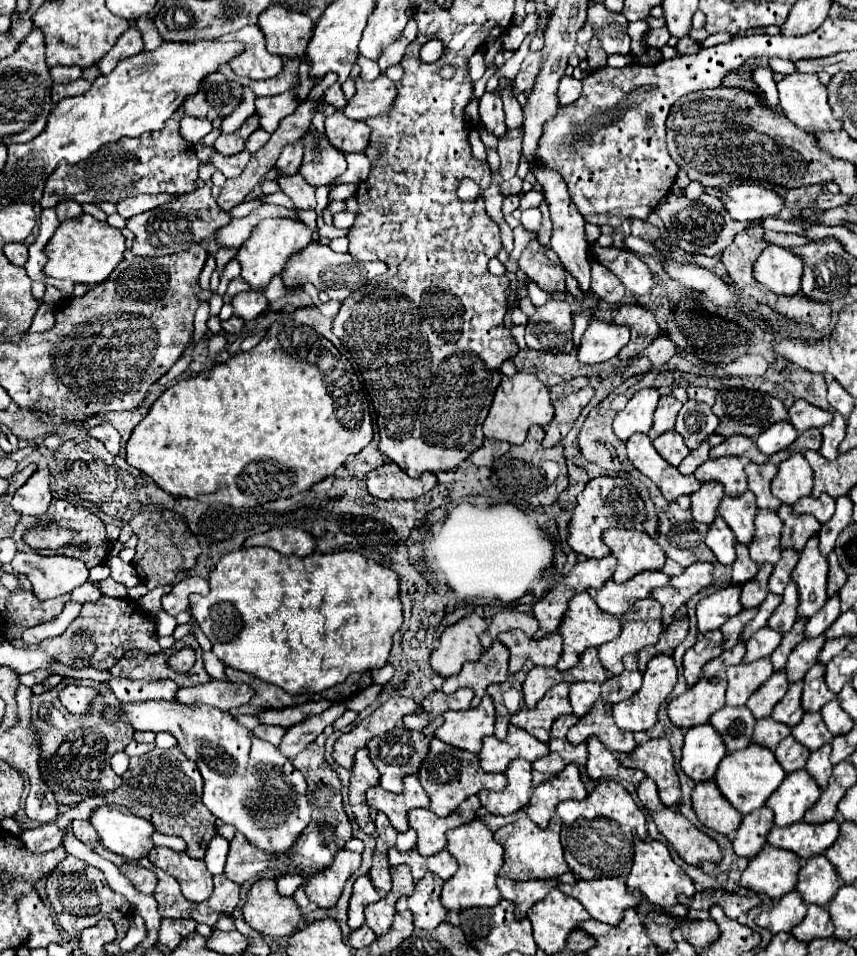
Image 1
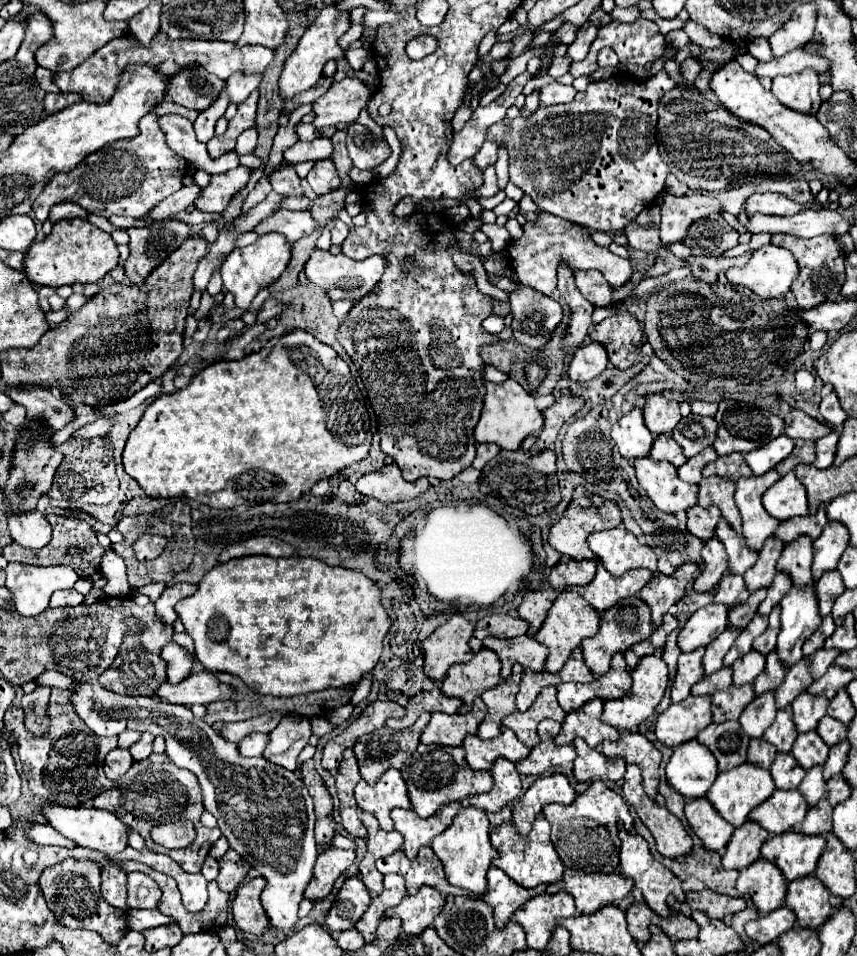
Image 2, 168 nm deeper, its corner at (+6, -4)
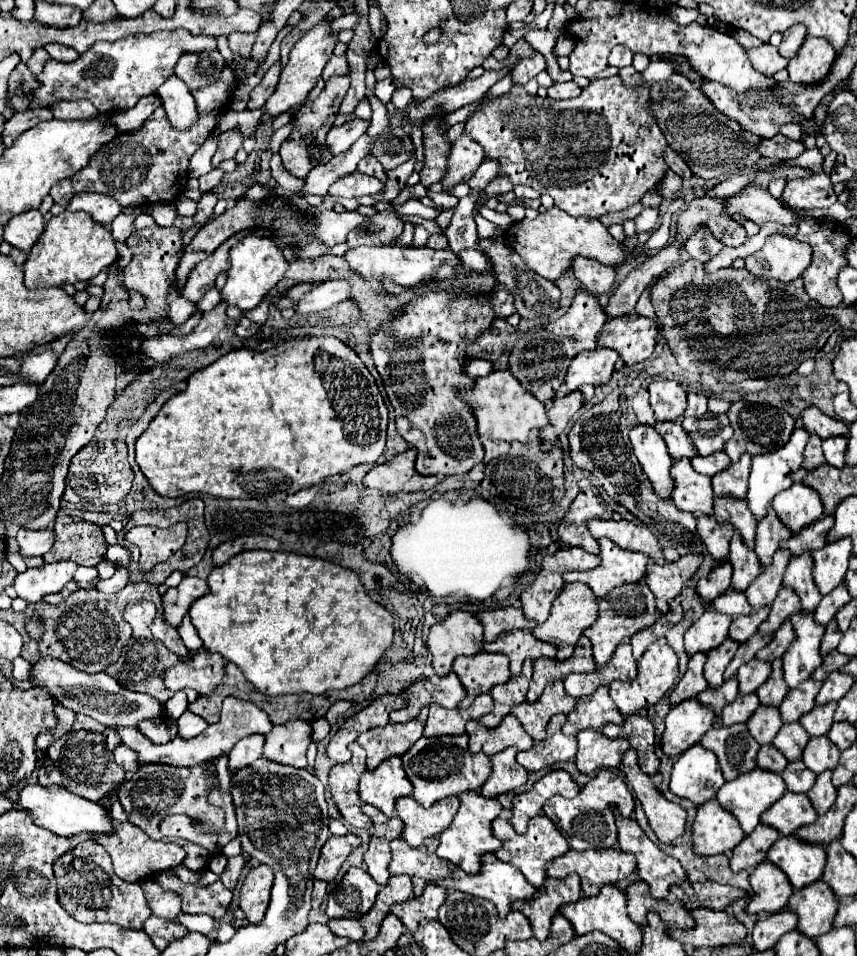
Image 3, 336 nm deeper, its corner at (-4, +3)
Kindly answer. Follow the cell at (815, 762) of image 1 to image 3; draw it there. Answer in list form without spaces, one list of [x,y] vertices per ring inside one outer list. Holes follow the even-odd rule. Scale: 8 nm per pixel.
[[[829,769],[825,773],[817,775],[817,781],[815,781],[813,789],[809,789],[807,797],[811,799],[811,803],[813,803],[813,807],[817,809],[819,815],[825,813],[833,805],[833,801],[837,797],[837,789],[831,783],[831,771]]]

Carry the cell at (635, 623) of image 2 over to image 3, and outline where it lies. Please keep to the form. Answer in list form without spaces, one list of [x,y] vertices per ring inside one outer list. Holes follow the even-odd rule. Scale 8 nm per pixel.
[[[645,581],[641,583],[633,583],[633,585],[623,585],[621,589],[613,589],[613,593],[609,593],[609,597],[603,597],[599,601],[599,619],[595,625],[591,625],[589,629],[585,629],[585,637],[591,639],[593,643],[593,657],[597,661],[597,665],[607,665],[617,649],[619,643],[629,641],[637,631],[651,627],[659,617],[659,611],[655,607],[655,597],[649,591],[649,587],[645,585]]]

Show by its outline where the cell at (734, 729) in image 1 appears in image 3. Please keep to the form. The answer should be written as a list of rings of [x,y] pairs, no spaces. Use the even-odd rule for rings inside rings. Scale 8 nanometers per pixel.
[[[745,723],[731,727],[713,727],[703,735],[701,745],[717,755],[723,777],[727,781],[757,767],[755,757],[761,745],[753,741]]]

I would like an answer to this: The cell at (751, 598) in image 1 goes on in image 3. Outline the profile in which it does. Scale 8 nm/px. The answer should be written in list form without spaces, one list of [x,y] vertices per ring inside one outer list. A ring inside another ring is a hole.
[[[761,607],[759,611],[753,611],[749,615],[741,615],[737,619],[733,619],[731,627],[729,627],[729,637],[743,643],[747,641],[761,625],[761,621],[765,621],[765,617],[769,615],[769,607]]]

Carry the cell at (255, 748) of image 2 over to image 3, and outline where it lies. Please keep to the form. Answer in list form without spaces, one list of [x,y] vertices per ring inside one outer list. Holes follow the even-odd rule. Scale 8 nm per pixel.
[[[249,735],[245,739],[241,739],[233,751],[229,753],[229,767],[231,767],[231,773],[245,767],[245,765],[251,765],[257,757],[261,757],[263,753],[263,741],[265,737],[263,735]]]

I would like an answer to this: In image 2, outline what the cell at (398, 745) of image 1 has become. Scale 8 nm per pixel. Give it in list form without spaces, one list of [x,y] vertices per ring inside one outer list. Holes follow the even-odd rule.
[[[423,712],[417,722],[405,730],[391,730],[391,728],[379,728],[367,736],[361,736],[355,744],[353,744],[353,752],[355,752],[355,758],[359,762],[359,772],[361,772],[361,778],[367,782],[367,784],[375,784],[377,778],[387,770],[387,768],[401,768],[403,762],[411,756],[411,752],[415,752],[417,744],[419,744],[419,736],[421,736],[421,730],[427,726],[431,714],[429,712]]]

